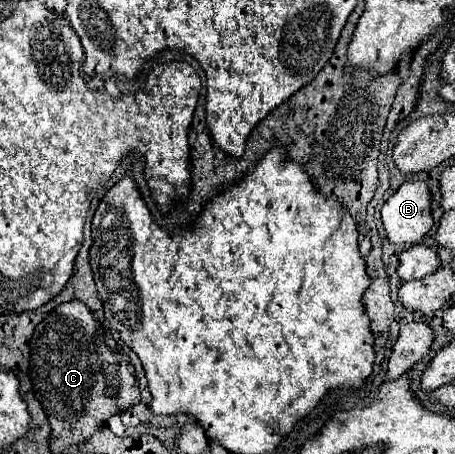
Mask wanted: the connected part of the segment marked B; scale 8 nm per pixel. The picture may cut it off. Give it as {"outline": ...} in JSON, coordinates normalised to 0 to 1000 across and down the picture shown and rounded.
{"outline":[[[927,396],[888,401],[840,454],[840,493],[857,537],[910,542],[949,502],[945,423]]]}

